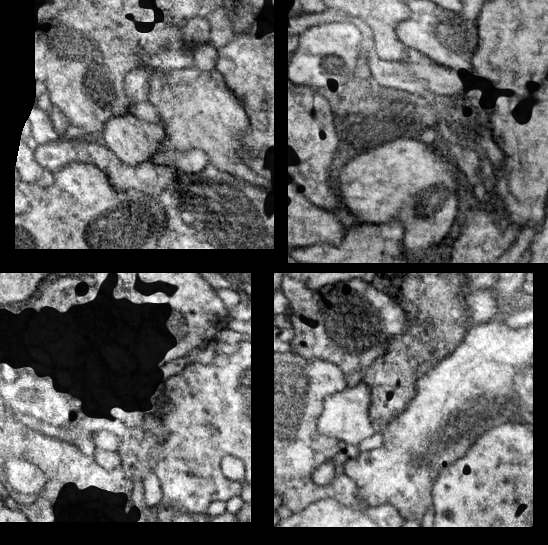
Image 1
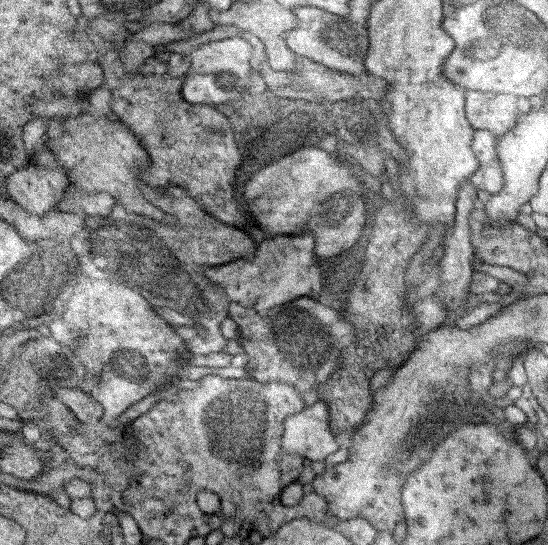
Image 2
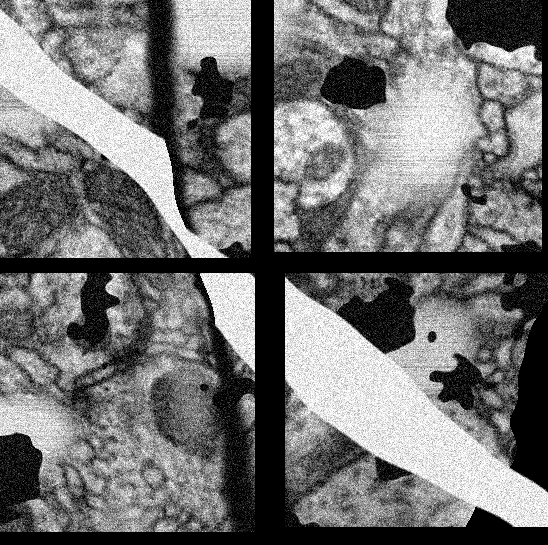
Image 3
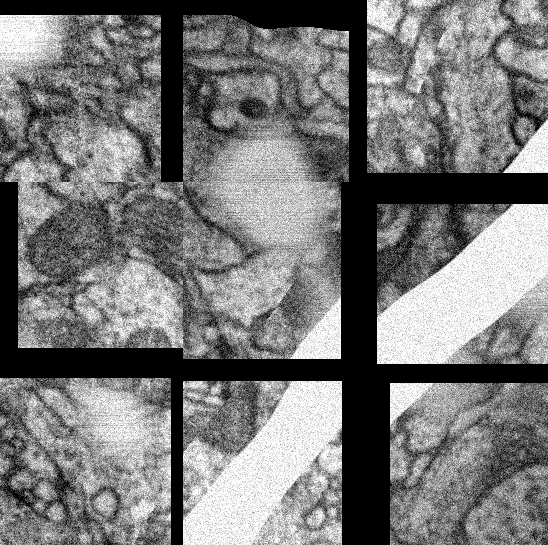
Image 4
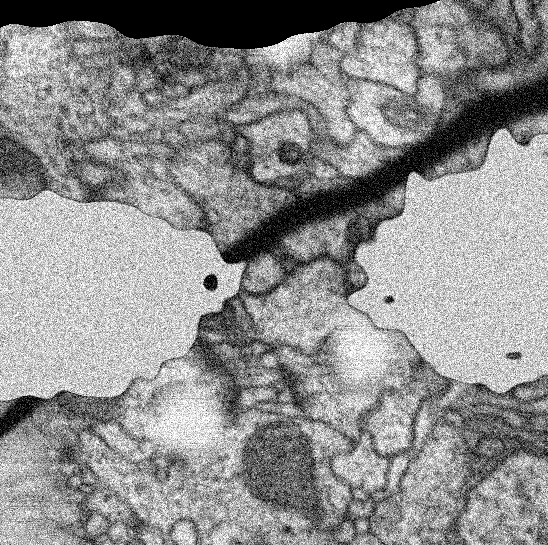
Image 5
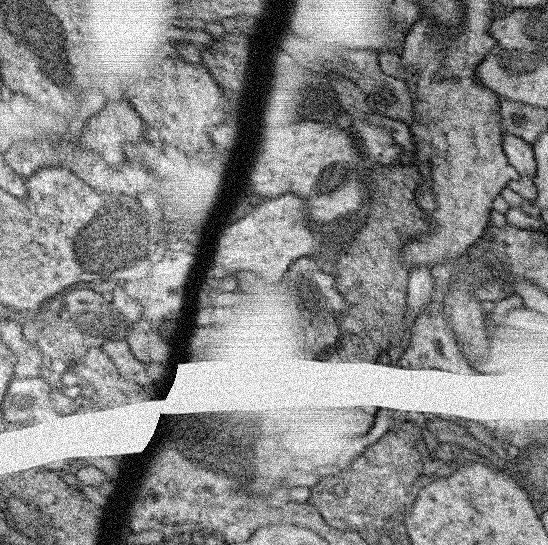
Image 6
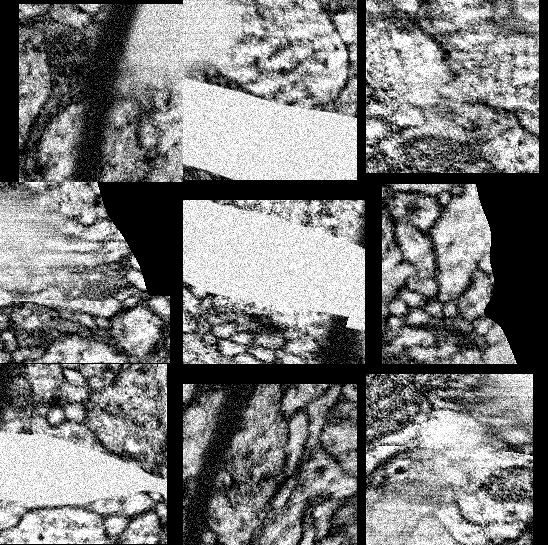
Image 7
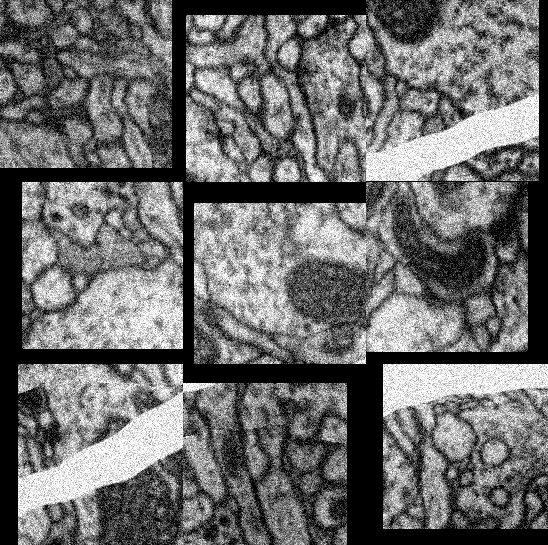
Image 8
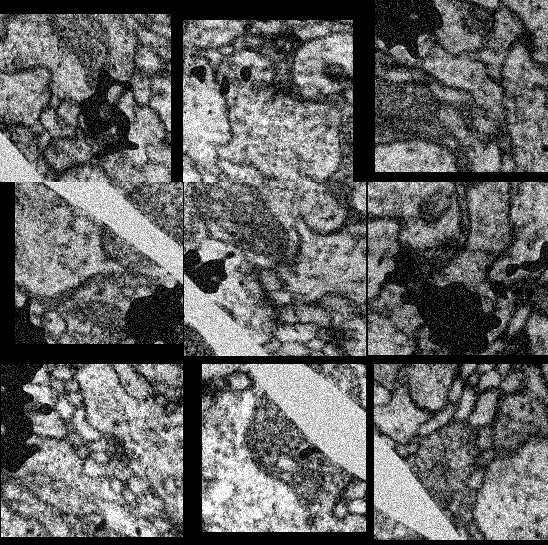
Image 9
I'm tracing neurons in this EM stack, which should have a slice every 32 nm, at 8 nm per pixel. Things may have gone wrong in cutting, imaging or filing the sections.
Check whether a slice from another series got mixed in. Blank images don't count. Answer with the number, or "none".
8

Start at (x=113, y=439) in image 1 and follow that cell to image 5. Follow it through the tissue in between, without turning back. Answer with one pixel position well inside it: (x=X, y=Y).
(x=117, y=532)

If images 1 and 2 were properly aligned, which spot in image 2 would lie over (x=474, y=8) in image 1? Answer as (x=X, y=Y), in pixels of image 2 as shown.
(x=362, y=10)

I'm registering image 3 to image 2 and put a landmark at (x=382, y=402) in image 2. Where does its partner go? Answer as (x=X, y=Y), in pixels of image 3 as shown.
(x=294, y=417)

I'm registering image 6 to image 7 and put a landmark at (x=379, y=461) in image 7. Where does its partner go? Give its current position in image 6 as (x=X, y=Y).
(x=61, y=287)

